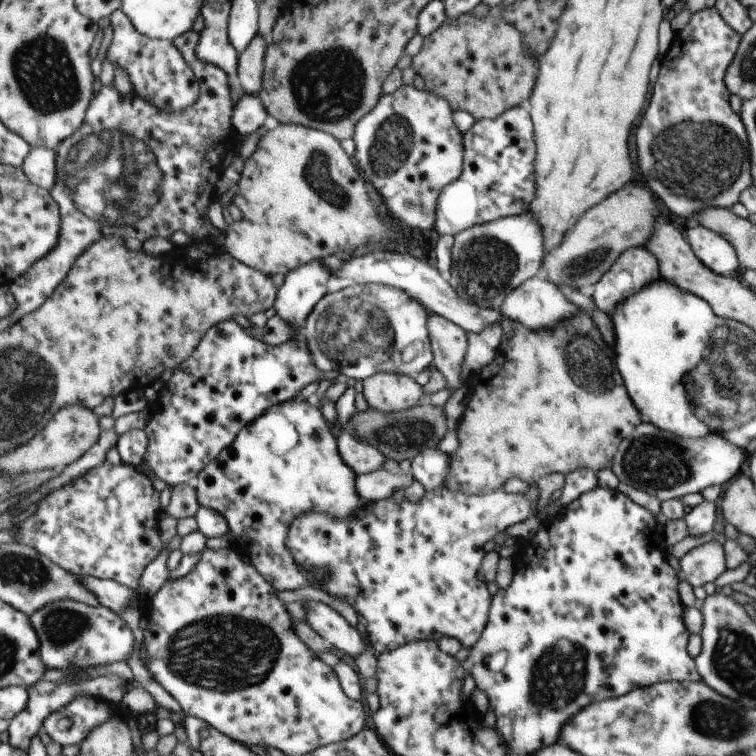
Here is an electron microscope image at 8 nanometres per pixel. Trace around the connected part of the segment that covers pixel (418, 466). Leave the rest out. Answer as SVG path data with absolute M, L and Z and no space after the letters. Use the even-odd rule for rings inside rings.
M438 448L427 449L411 461L410 473L426 491L443 485L451 466L451 456Z

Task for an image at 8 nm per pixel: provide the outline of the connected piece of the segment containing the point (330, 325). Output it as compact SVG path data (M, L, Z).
M381 283L356 284L334 294L327 293L305 321L301 338L322 373L339 371L357 381L377 373L401 373L416 378L434 360L428 310L405 290Z

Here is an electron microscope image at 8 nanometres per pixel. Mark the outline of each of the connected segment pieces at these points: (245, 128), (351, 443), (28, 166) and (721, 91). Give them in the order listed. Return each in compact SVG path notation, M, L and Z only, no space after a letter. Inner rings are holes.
M246 94L241 104L236 108L233 124L240 136L247 137L254 132L263 133L264 122L266 122L268 114L269 110L266 109L260 96Z
M339 431L337 436L338 450L345 462L355 474L365 474L379 470L388 459L380 450L373 448L354 435Z
M34 147L23 167L29 180L41 188L51 191L59 180L57 152L47 147Z
M715 7L693 13L686 27L675 33L670 48L662 56L660 76L654 84L654 100L650 100L646 120L642 120L642 128L638 128L636 148L644 182L658 192L658 200L662 200L671 213L690 223L706 208L730 209L732 204L736 205L738 196L752 184L751 146L749 138L746 138L748 130L744 120L740 120L741 116L730 108L728 90L723 82L740 42L741 34L724 20Z

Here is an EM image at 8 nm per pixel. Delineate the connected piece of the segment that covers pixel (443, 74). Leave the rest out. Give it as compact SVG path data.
M470 12L456 19L446 18L437 30L423 38L423 42L420 52L412 57L411 68L424 80L425 90L444 97L452 110L466 111L476 122L479 119L496 119L530 99L537 80L538 58L526 46L520 30L503 20L502 16L476 18Z

